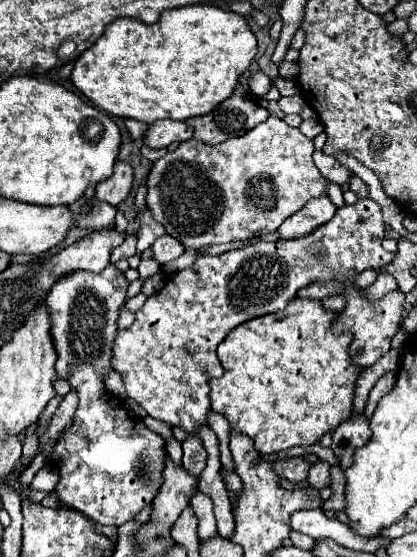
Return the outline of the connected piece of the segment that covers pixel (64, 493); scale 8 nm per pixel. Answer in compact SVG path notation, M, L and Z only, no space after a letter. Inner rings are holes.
M107 265L101 273L91 271L75 271L63 275L47 295L47 307L51 315L51 335L57 349L57 375L67 379L79 395L79 409L75 413L73 425L61 433L55 449L53 449L53 463L59 469L61 481L57 485L59 499L63 505L81 511L89 519L101 525L119 527L131 521L143 507L147 507L155 493L163 483L163 465L165 465L165 441L157 433L145 427L143 421L137 421L125 415L125 407L121 401L107 395L103 387L103 377L111 371L111 347L117 337L117 315L119 307L125 303L127 293L127 279L115 267Z

